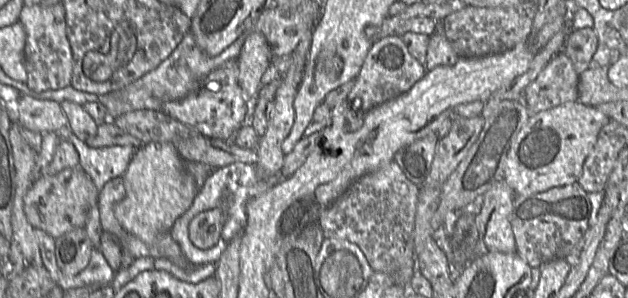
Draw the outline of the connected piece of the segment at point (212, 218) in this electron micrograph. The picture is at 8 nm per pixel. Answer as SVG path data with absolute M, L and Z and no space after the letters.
M223 206L195 216L189 224L189 237L193 245L201 250L213 248L221 239L224 222Z

